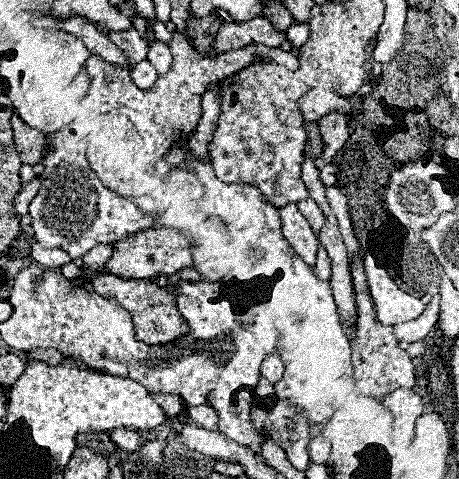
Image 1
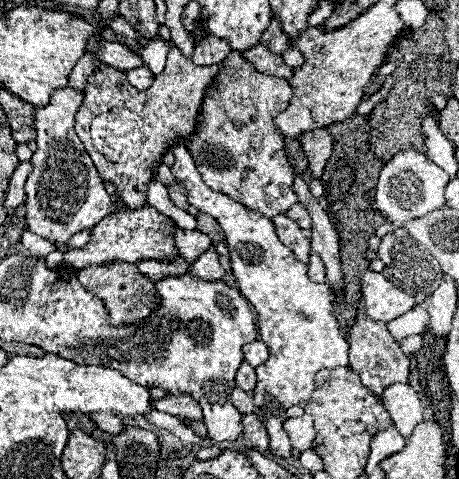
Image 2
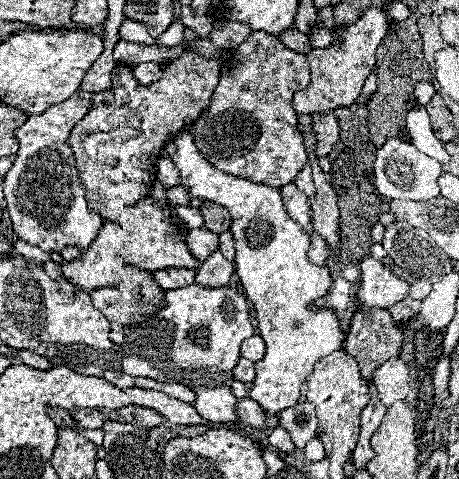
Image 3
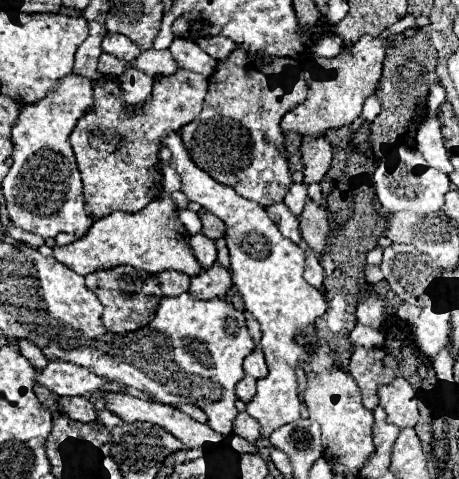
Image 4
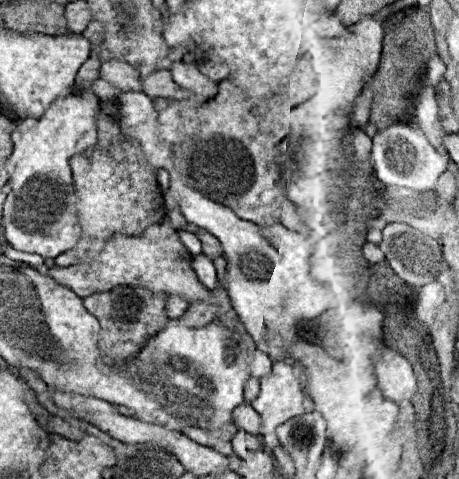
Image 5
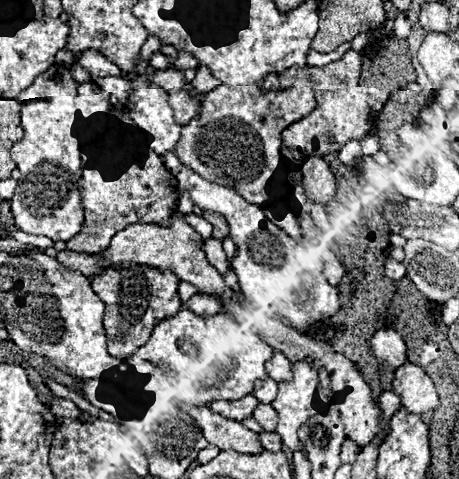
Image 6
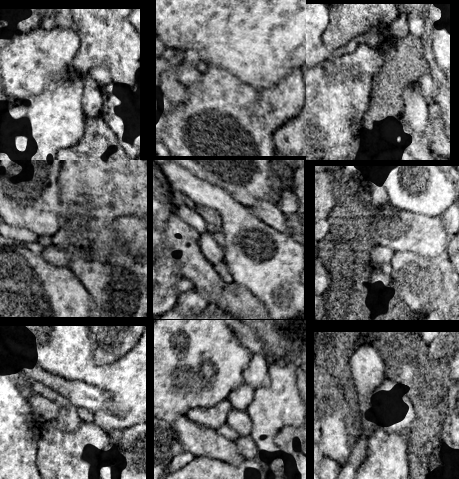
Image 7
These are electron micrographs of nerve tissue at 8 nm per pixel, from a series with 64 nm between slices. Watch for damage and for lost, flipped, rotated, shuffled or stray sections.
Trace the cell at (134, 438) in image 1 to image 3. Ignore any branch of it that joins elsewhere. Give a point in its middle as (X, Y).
(90, 419)

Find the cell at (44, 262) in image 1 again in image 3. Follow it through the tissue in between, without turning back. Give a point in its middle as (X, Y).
(28, 251)

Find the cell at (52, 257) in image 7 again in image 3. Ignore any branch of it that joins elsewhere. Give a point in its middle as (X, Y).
(150, 238)

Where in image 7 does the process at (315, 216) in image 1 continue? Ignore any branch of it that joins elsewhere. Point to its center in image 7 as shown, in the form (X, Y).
(287, 204)

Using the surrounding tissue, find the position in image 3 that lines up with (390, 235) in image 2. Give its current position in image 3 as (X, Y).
(393, 221)

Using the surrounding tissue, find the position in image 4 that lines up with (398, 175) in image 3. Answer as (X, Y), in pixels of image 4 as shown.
(404, 189)

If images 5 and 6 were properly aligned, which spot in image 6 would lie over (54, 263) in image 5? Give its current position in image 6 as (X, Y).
(64, 247)

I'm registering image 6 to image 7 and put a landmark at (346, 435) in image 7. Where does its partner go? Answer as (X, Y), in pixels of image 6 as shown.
(366, 415)

